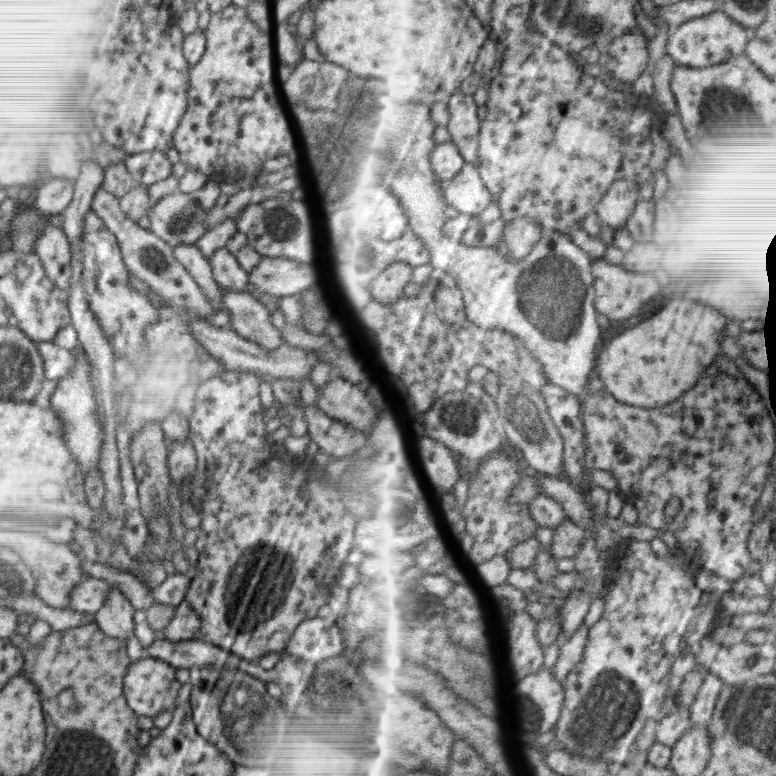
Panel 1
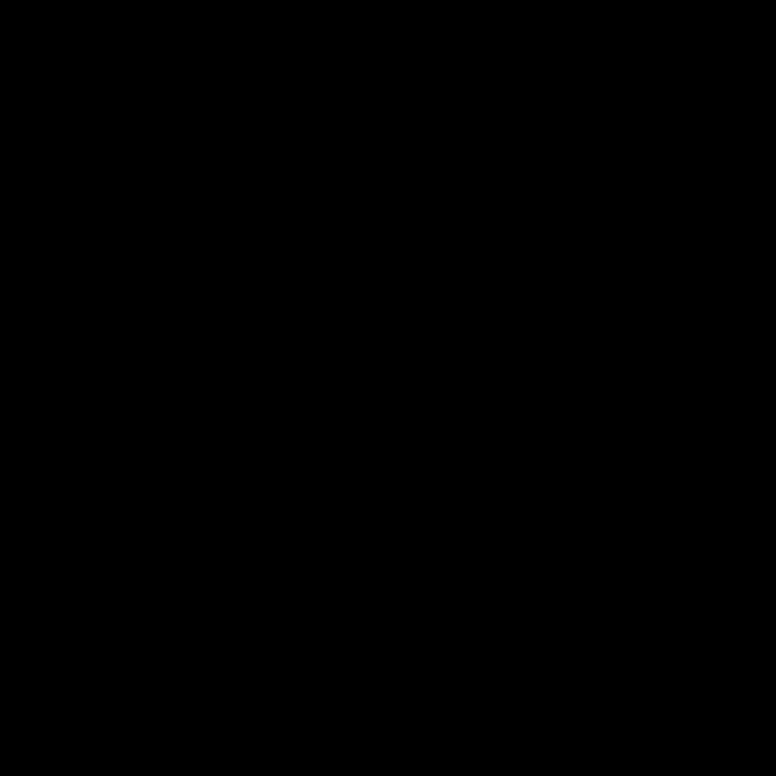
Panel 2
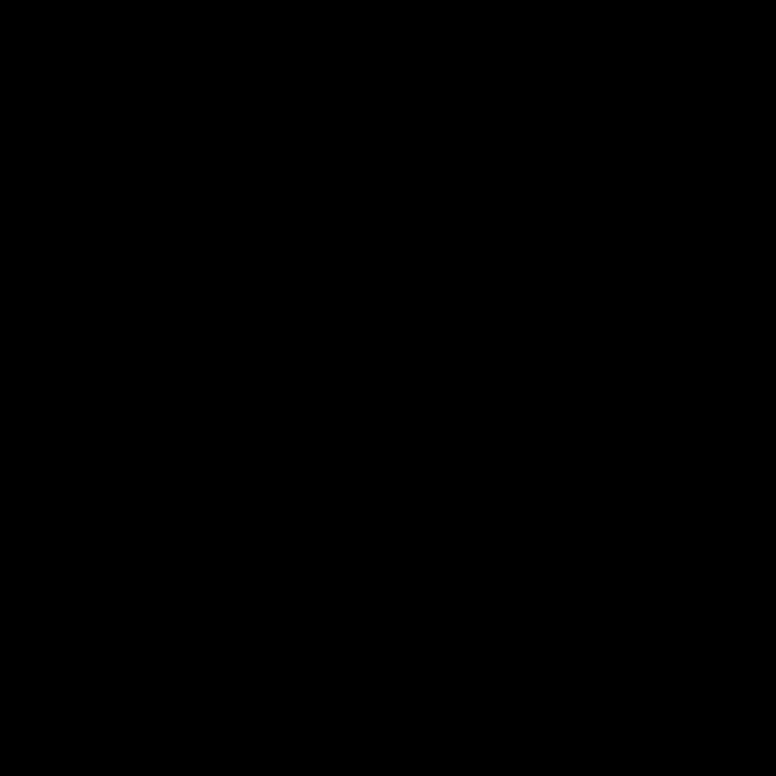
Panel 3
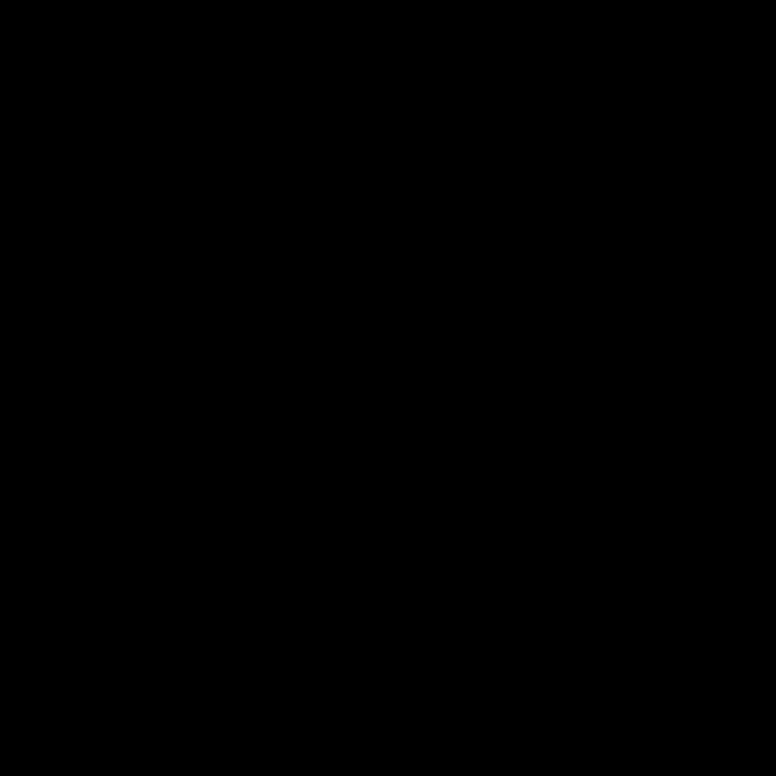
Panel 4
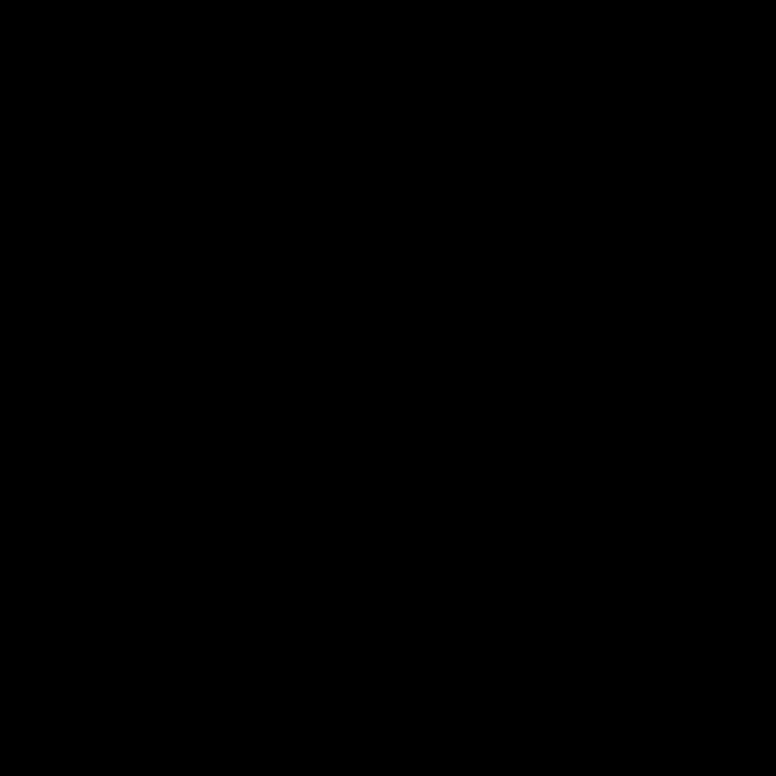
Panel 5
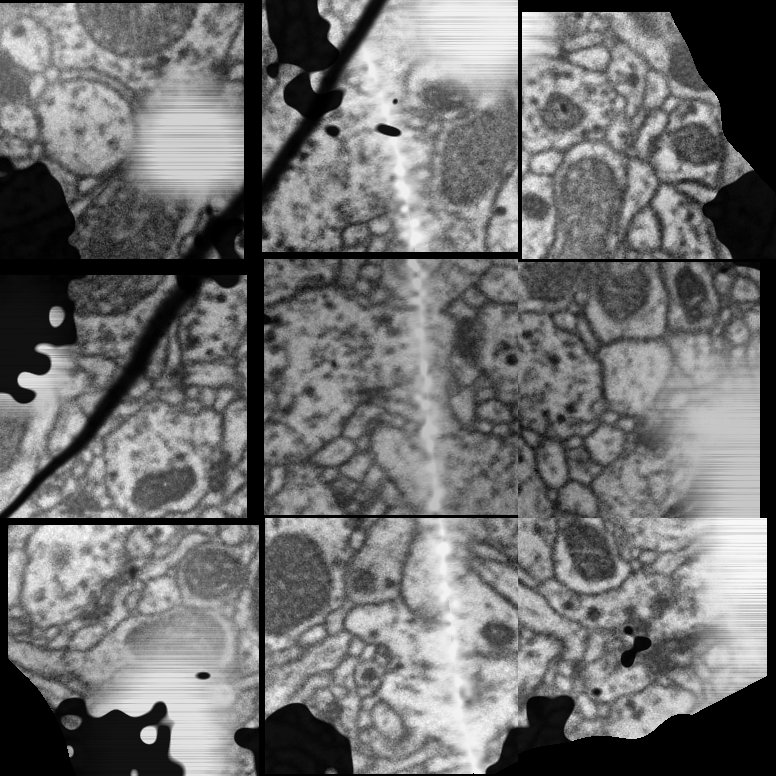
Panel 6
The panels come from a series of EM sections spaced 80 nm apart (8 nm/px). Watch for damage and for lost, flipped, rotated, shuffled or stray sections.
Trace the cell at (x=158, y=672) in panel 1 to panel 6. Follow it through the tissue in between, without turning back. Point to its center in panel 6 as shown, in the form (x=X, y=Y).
(x=636, y=372)

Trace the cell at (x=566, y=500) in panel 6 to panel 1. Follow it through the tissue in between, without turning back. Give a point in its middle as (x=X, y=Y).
(x=56, y=569)

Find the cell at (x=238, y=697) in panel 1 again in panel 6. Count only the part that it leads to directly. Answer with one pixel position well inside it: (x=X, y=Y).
(x=629, y=299)

